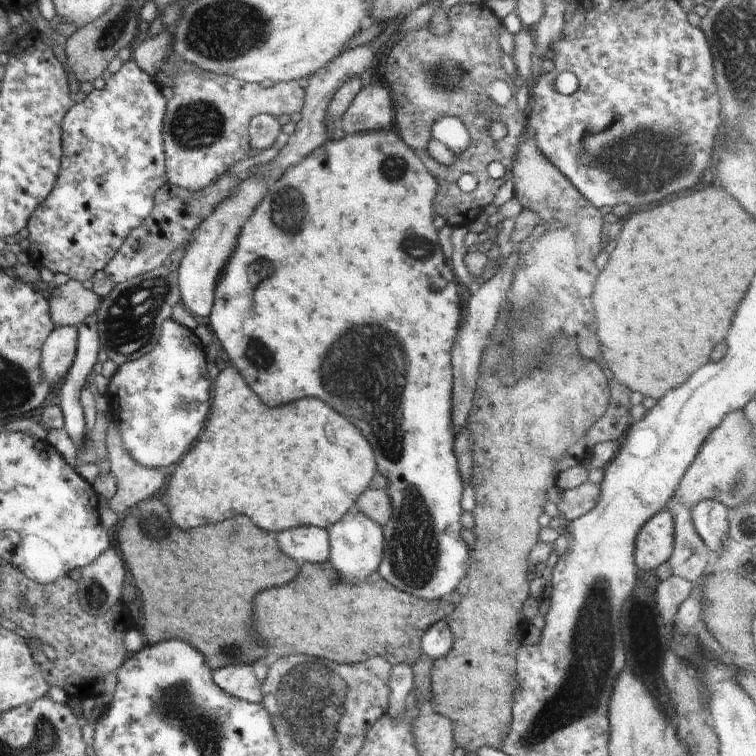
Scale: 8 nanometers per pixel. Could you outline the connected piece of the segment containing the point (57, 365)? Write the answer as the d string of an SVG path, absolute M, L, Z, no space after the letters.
M56 327L44 341L41 350L41 371L44 382L58 384L66 378L77 351L77 328Z

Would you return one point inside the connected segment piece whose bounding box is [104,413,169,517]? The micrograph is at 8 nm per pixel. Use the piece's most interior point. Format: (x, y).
(135, 482)

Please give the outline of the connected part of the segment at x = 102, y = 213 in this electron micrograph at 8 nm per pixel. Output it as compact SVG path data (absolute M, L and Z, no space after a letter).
M132 58L124 61L120 70L115 72L106 80L105 88L93 89L90 94L82 102L70 105L68 112L64 115L61 127L63 128L63 135L61 136L61 163L60 170L54 185L50 191L48 198L40 203L38 209L31 214L31 221L28 222L29 232L29 257L30 262L38 268L44 266L52 270L54 273L62 272L70 279L80 281L88 285L89 278L92 278L95 272L102 270L110 259L116 254L116 251L122 246L126 237L130 234L132 229L139 227L146 217L152 212L155 200L155 192L164 183L168 182L166 167L165 167L165 152L163 149L163 120L165 117L165 110L167 101L162 95L161 86L149 74L146 74Z

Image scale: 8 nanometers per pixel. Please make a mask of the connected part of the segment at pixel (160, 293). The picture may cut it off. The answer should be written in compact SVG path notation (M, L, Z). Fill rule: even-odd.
M164 265L130 280L116 283L110 293L101 299L101 303L95 312L99 344L106 350L106 356L120 366L125 362L148 354L159 341L162 323L171 318L172 307L181 302L179 292L177 273L170 273Z

